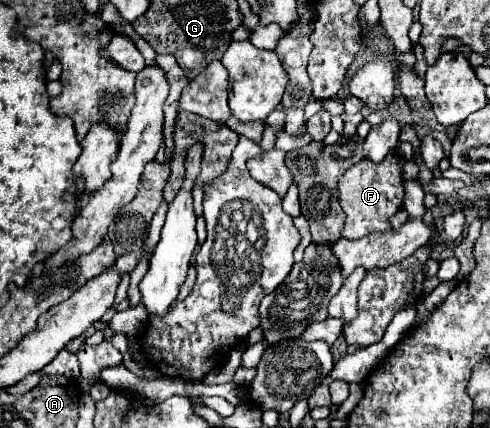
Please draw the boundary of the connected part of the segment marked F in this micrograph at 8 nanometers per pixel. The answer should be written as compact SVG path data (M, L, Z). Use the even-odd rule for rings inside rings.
M391 150L381 162L371 162L363 158L355 166L351 166L339 178L339 198L345 212L345 228L343 238L363 238L373 232L391 232L389 218L403 208L405 188L403 188L403 166L397 150Z

